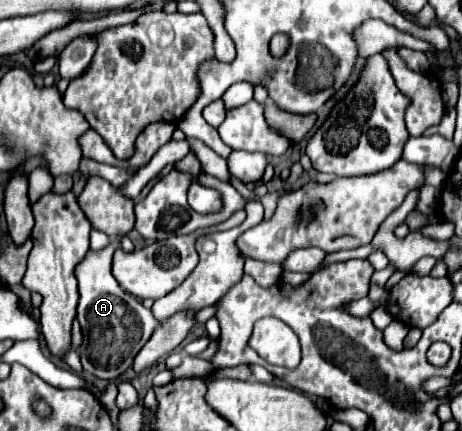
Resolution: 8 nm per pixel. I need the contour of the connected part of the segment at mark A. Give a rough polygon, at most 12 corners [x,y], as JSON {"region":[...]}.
{"region":[[114,244],[78,264],[84,372],[116,380],[158,328],[128,314]]}

